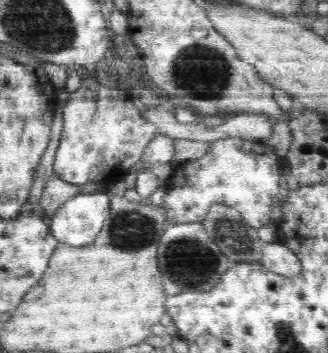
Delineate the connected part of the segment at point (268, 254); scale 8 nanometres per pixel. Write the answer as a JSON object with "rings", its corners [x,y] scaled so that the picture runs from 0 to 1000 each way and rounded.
{"rings":[[[835,683],[811,688],[799,703],[799,731],[793,737],[817,765],[851,776],[860,785],[893,785],[915,776],[921,751],[909,722],[890,714],[878,697]]]}

